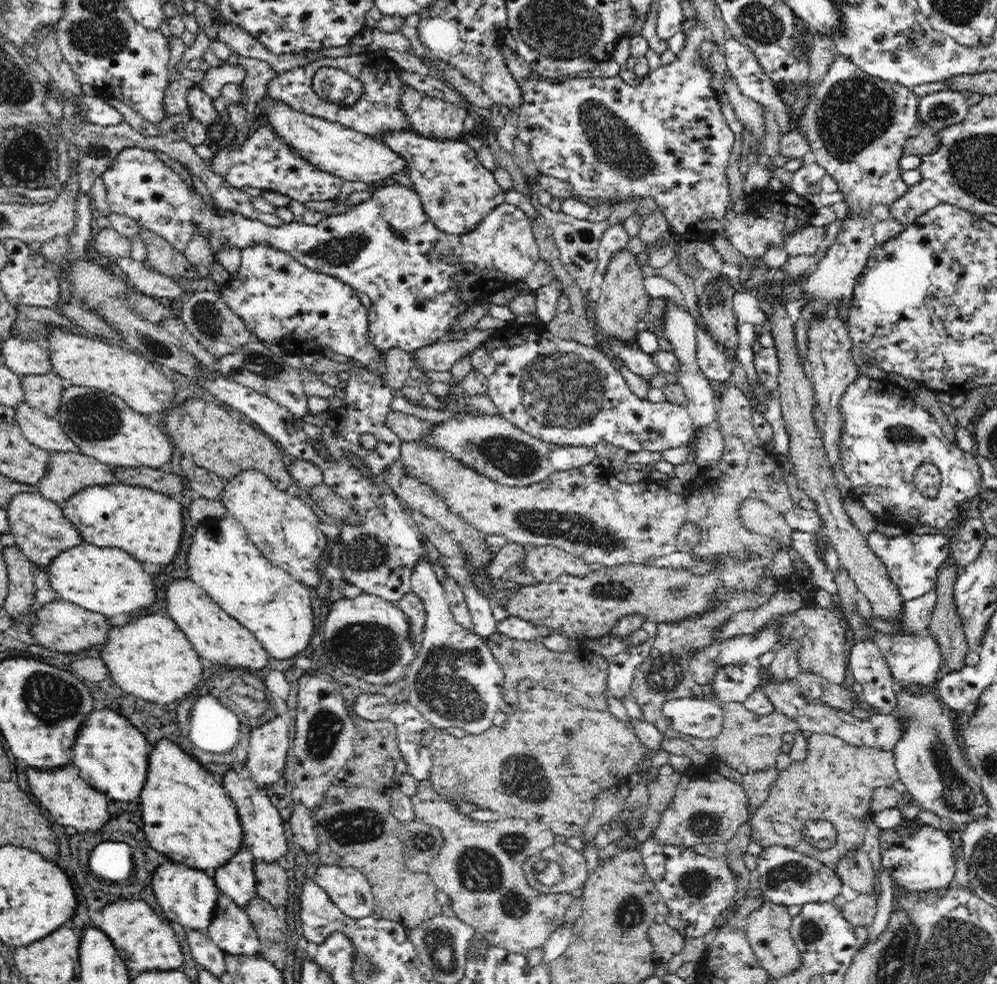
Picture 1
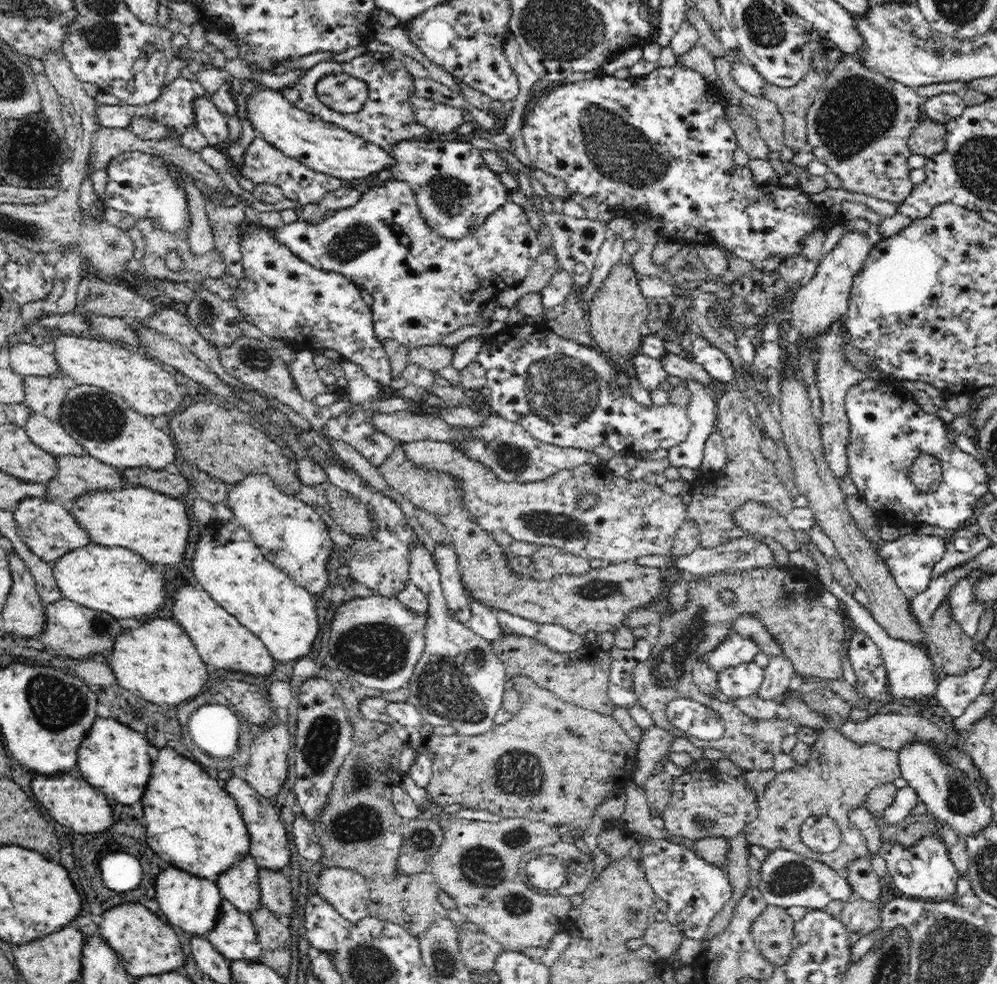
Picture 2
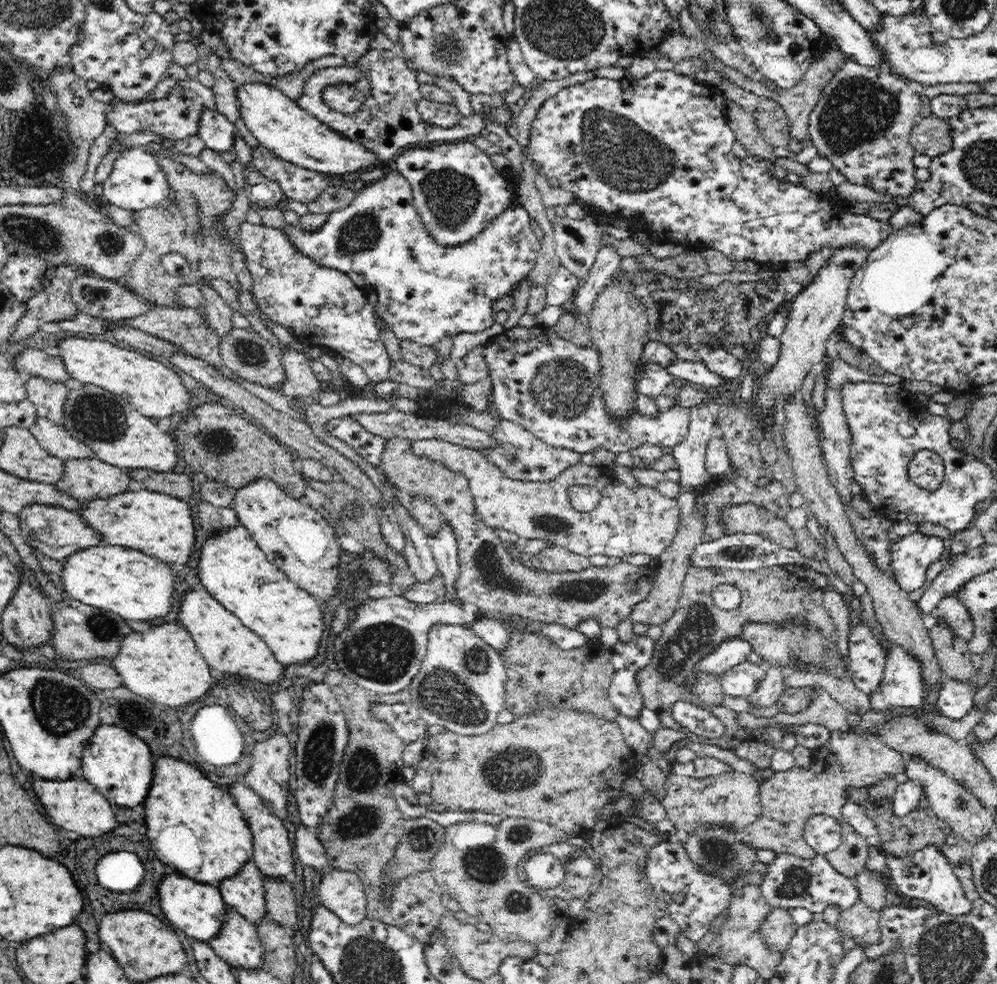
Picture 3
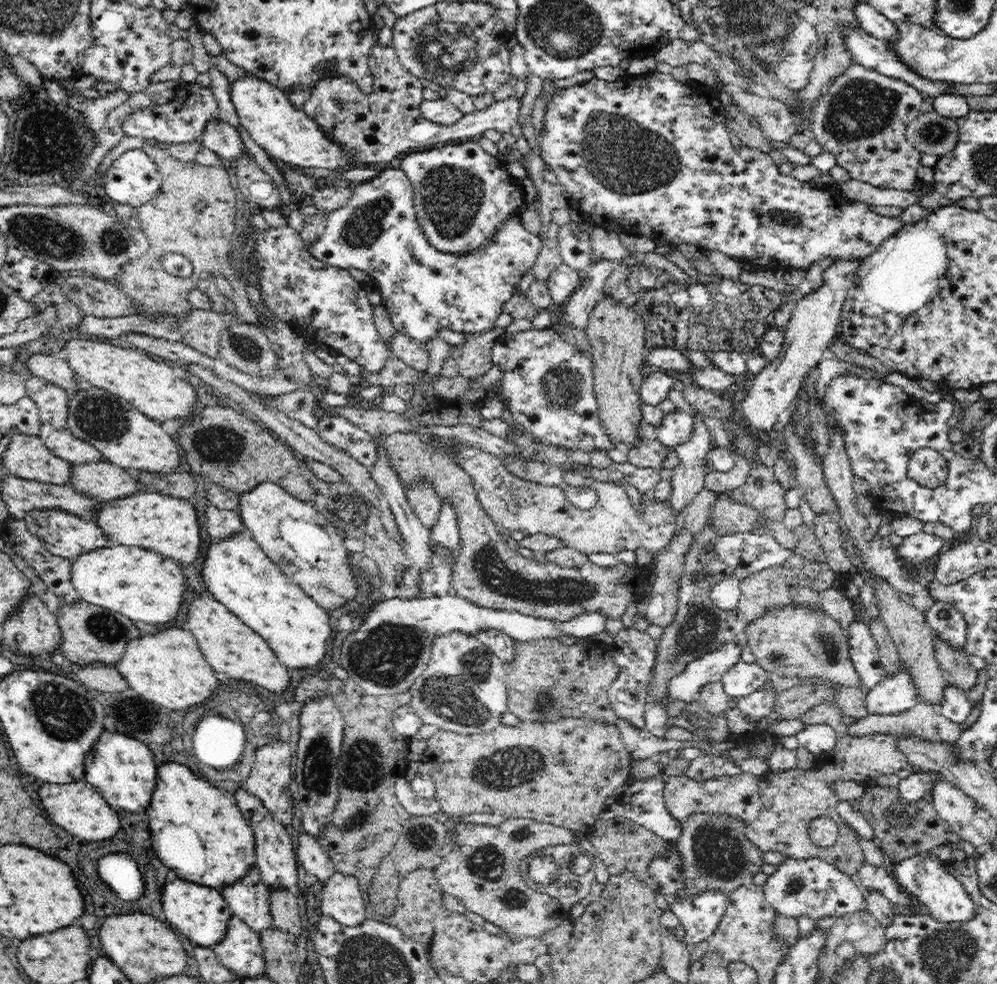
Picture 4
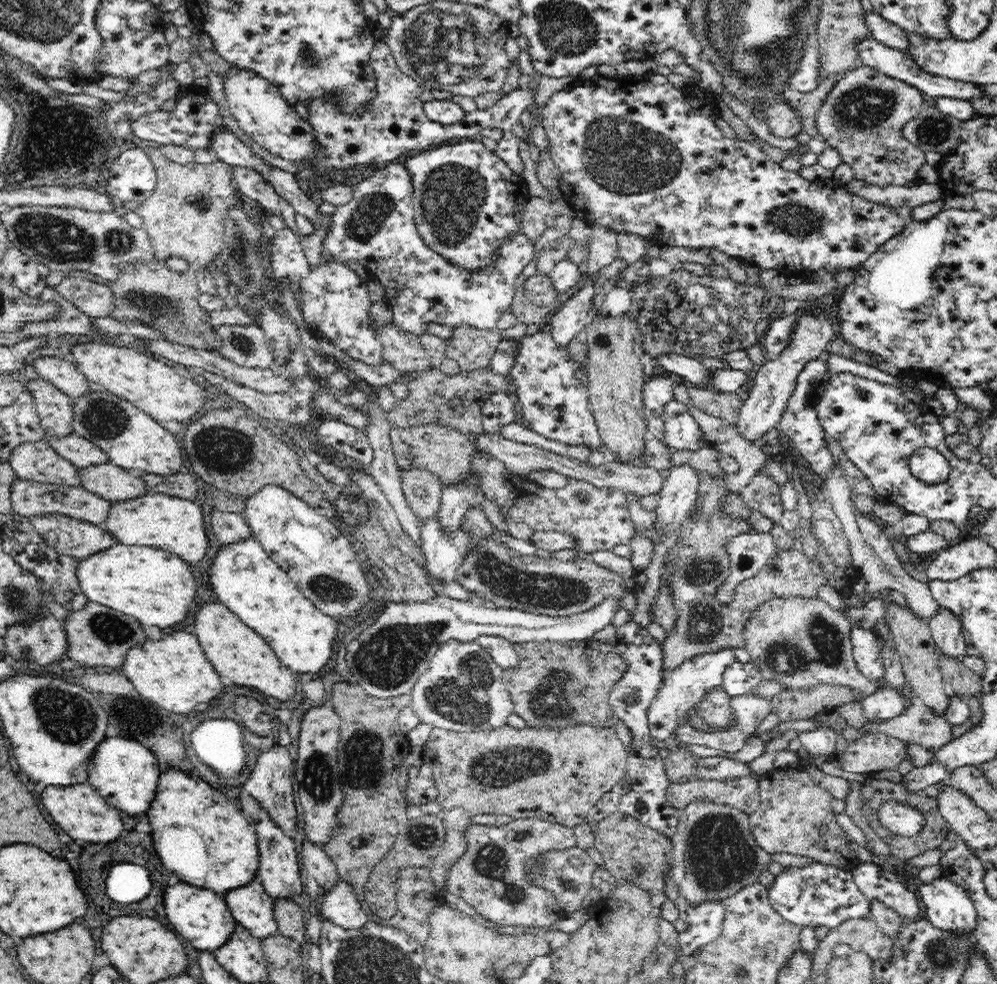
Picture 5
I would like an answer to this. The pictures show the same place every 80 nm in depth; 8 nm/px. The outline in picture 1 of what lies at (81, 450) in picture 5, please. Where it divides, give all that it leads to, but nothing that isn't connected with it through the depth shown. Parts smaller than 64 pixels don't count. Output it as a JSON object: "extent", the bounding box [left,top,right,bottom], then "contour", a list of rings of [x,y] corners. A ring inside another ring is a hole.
{"extent":[16,403,78,453],"contour":[[[20,403],[16,423],[24,436],[33,444],[49,453],[78,453],[78,445],[70,440],[55,417],[49,418],[36,411],[28,403]]]}

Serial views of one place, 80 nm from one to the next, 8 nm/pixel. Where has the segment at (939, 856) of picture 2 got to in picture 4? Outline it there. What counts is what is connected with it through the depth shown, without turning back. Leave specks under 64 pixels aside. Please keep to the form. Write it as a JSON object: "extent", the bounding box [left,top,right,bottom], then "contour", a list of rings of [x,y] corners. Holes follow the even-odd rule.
{"extent":[894,855,977,925],"contour":[[[919,855],[895,864],[894,871],[902,888],[928,908],[927,916],[936,923],[953,925],[954,923],[970,923],[974,920],[977,910],[973,900],[965,892],[963,884],[944,871],[942,862]]]}

